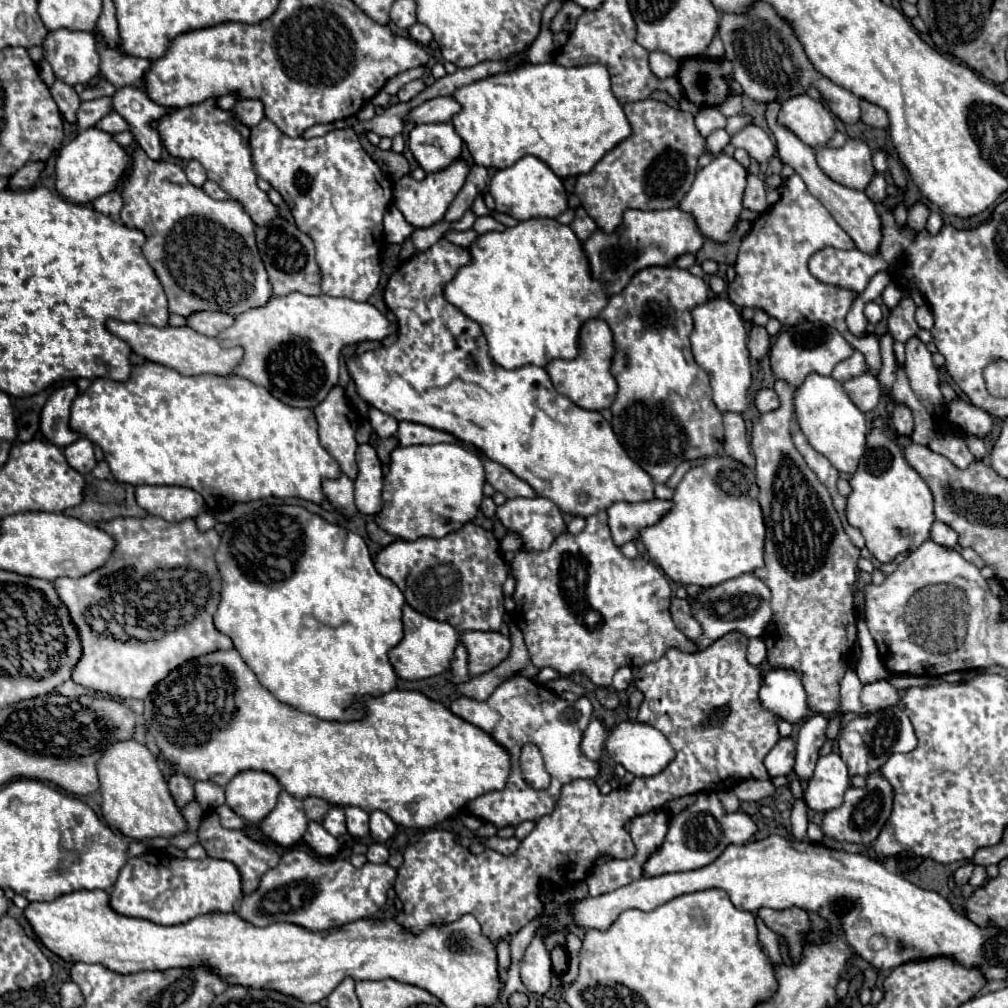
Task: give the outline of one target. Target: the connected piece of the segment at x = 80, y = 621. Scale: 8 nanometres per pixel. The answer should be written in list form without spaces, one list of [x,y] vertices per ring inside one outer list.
[[[146,515],[142,519],[118,517],[114,521],[100,523],[98,527],[116,539],[116,549],[108,563],[80,579],[60,577],[54,581],[62,603],[68,607],[70,617],[80,631],[82,659],[72,669],[72,681],[122,699],[146,699],[150,689],[154,689],[154,685],[158,685],[158,681],[162,681],[162,677],[172,673],[178,665],[194,657],[234,647],[232,639],[220,633],[212,621],[222,593],[222,577],[214,561],[220,535],[214,529],[200,531],[194,519],[174,525],[154,515]]]

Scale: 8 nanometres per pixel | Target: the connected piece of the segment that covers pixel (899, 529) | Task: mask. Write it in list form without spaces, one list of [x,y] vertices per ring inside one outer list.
[[[880,417],[872,419],[872,429],[866,435],[866,453],[848,483],[852,487],[846,499],[848,523],[862,531],[868,551],[880,563],[888,563],[898,553],[920,547],[930,537],[934,523],[932,493],[924,479],[908,465],[900,445],[892,443],[890,433],[884,433]]]

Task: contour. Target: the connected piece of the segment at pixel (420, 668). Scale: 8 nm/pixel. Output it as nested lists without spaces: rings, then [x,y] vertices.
[[[404,605],[402,621],[404,621],[404,639],[388,653],[390,663],[394,665],[398,677],[416,681],[416,679],[434,677],[448,671],[450,661],[454,657],[454,649],[458,645],[458,631],[446,621],[436,621],[414,611],[410,605]]]

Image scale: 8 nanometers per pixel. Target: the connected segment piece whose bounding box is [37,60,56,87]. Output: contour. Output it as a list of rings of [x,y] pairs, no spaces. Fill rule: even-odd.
[[[45,60],[40,61],[40,63],[38,63],[37,65],[39,69],[40,78],[47,86],[50,87],[56,80],[52,67]]]

